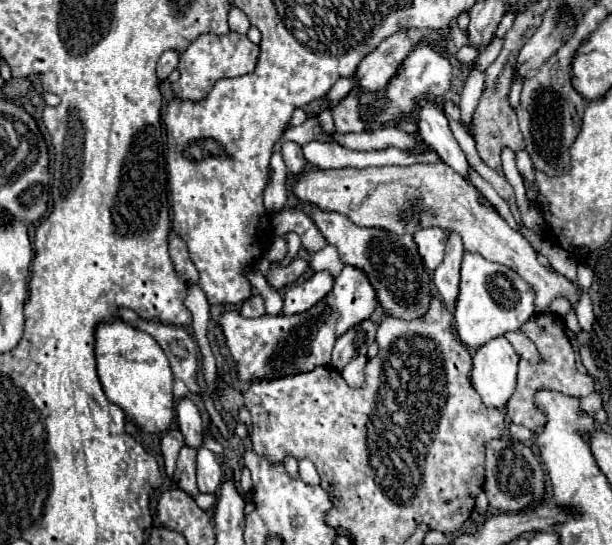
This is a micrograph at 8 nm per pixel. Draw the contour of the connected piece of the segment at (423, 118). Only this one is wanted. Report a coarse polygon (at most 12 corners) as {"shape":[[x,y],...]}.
{"shape":[[419,100],[417,126],[445,164],[465,176],[469,162],[445,112]]}

